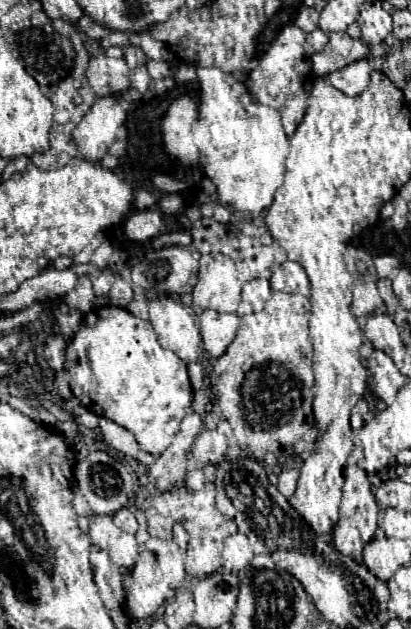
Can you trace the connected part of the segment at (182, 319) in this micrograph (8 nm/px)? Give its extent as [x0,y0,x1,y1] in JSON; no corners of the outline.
[148,299,200,363]

